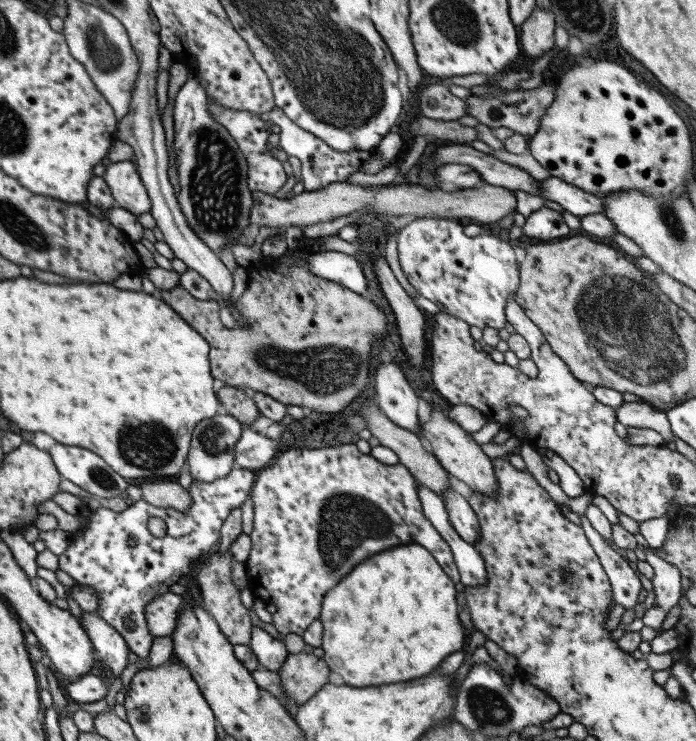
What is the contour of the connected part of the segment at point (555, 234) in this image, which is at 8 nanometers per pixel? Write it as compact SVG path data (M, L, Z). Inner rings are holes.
M539 208L537 212L529 214L521 230L523 240L539 240L539 242L549 242L549 238L567 238L569 234L563 216L549 208Z

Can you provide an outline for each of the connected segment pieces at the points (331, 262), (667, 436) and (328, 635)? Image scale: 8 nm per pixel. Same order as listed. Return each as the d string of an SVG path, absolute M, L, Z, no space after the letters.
M315 252L309 258L309 270L325 280L331 280L343 288L353 290L357 296L367 294L367 278L355 260L341 252Z
M631 402L631 404L623 404L623 408L617 408L615 414L617 414L617 422L623 424L625 428L649 428L649 432L651 430L659 432L659 436L663 438L663 444L673 448L675 434L671 430L671 424L665 412L659 412L649 404Z
M419 544L379 552L355 566L355 570L333 586L321 602L319 622L325 628L321 648L325 652L323 662L327 662L329 672L339 674L345 686L371 688L425 676L437 668L445 656L461 652L467 634L463 634L463 626L457 618L459 606L453 586L453 580L445 570L441 570L431 552Z

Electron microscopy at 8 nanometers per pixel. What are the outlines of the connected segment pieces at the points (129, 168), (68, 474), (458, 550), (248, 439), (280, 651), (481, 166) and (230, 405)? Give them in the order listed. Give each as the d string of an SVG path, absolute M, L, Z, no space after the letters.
M133 160L107 164L103 180L107 182L111 196L115 198L117 208L125 208L137 218L141 214L151 214L151 202Z
M55 444L47 452L65 480L87 490L89 494L95 494L97 498L119 496L129 486L125 478L121 478L109 464L105 464L103 458L95 456L91 450Z
M419 486L417 494L419 494L421 506L423 506L423 514L431 520L433 528L441 534L441 538L449 544L449 548L453 552L453 560L455 560L455 566L461 576L459 582L465 588L485 588L489 578L487 578L487 570L485 570L485 562L483 562L481 554L475 550L475 546L467 544L453 530L453 526L449 522L449 514L433 490Z
M243 430L235 444L235 466L259 472L269 464L279 448L279 440L269 440L257 430Z
M253 628L251 630L251 652L257 658L259 666L263 670L269 670L273 674L279 674L279 670L285 664L285 658L289 656L289 652L285 650L283 640L275 640L269 634L265 634L261 628Z
M447 144L435 152L435 164L465 164L481 176L481 182L489 186L499 186L509 192L523 192L527 196L547 202L541 182L535 182L527 172L513 164L499 162L471 148L469 144Z
M221 388L217 390L217 398L221 406L225 406L225 410L241 424L251 426L257 418L261 418L261 412L255 406L255 400L247 398L239 388Z

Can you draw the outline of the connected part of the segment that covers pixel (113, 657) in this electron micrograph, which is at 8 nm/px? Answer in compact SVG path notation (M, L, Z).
M83 614L83 628L87 630L87 638L93 644L93 650L97 654L97 660L109 668L109 672L117 678L121 672L129 666L129 650L121 634L115 632L115 628L107 626L103 618L93 614Z

